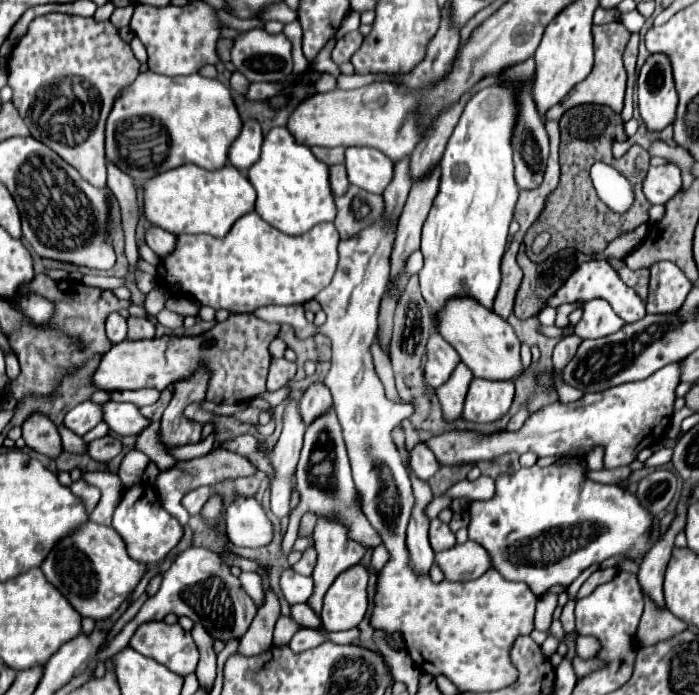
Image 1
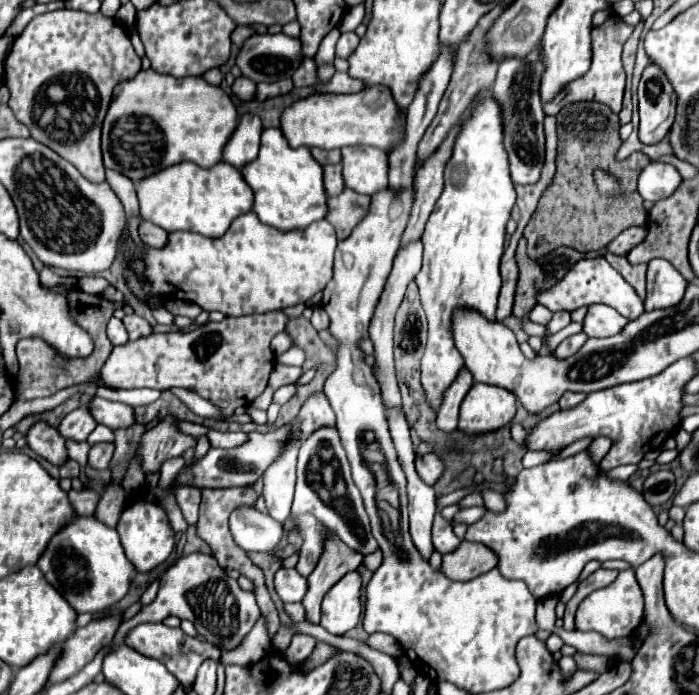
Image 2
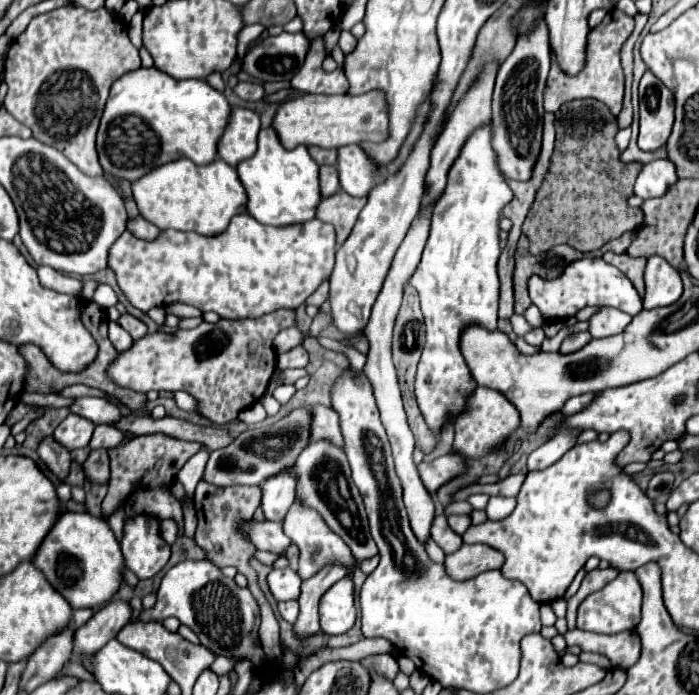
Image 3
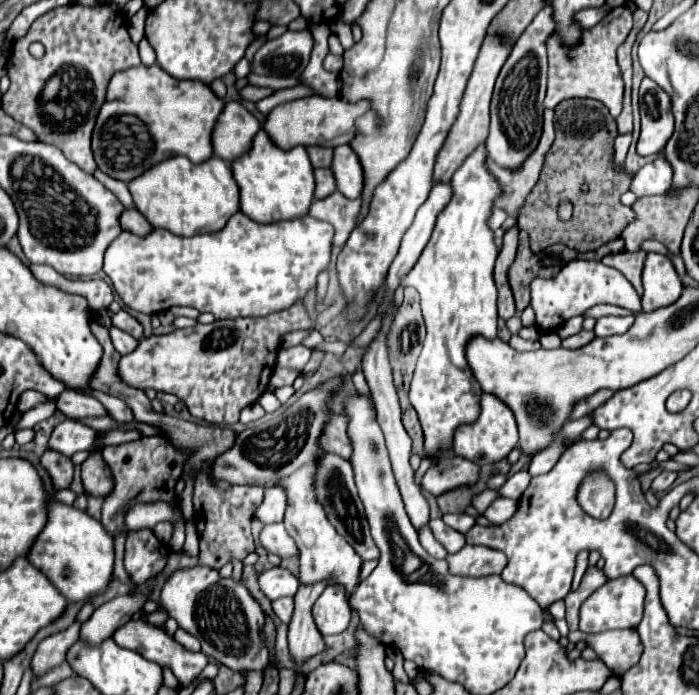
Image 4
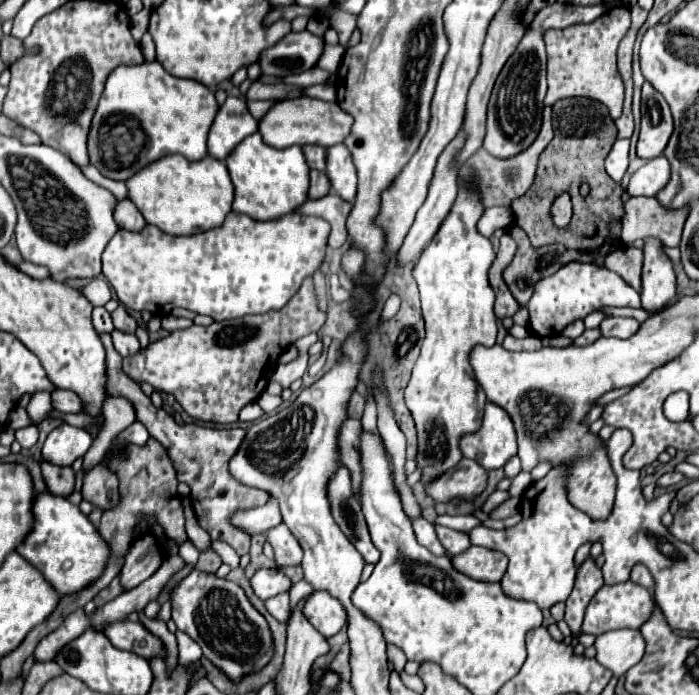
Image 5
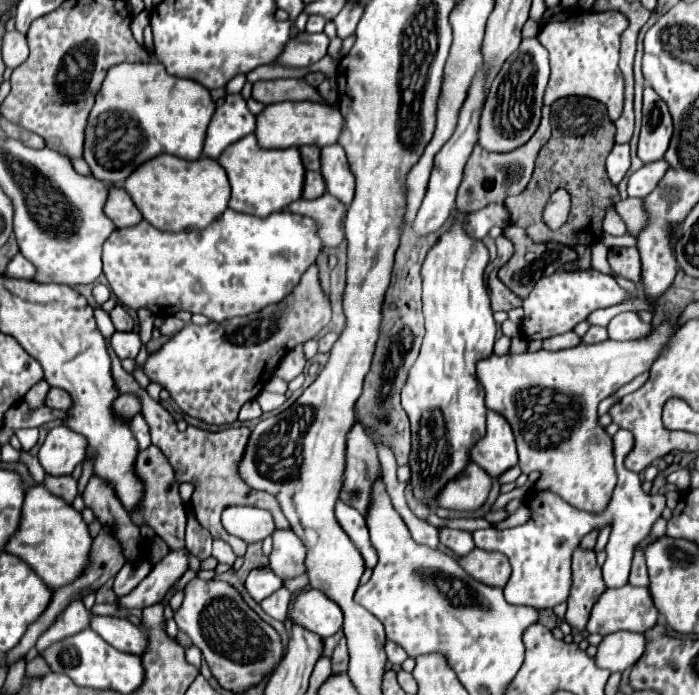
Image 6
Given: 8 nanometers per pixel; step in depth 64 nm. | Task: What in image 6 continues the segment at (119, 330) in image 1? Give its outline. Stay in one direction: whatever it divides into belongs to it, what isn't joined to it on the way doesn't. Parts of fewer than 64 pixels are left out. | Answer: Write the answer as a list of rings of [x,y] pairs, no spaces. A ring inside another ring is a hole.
[[[114,332],[114,336],[110,338],[110,344],[112,344],[112,350],[120,356],[120,360],[136,358],[142,348],[142,342],[136,332]]]

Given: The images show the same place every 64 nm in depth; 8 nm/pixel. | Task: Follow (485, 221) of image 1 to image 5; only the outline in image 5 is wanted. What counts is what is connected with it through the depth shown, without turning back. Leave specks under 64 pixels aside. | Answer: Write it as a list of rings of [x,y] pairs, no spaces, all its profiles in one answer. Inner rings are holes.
[[[458,180],[458,198],[442,222],[440,230],[422,252],[420,262],[414,268],[414,278],[420,288],[422,316],[426,322],[426,338],[422,352],[414,364],[412,378],[404,390],[404,402],[414,418],[416,430],[426,430],[428,442],[436,422],[442,424],[446,448],[436,448],[436,460],[426,456],[426,438],[418,442],[418,464],[422,468],[422,484],[436,480],[442,472],[450,472],[462,460],[460,438],[464,434],[478,432],[482,426],[486,396],[480,384],[474,380],[470,366],[470,352],[474,346],[496,344],[496,316],[494,316],[494,290],[488,282],[488,268],[494,260],[494,250],[488,238],[476,230],[476,222],[482,216],[484,206],[474,188],[466,188]]]

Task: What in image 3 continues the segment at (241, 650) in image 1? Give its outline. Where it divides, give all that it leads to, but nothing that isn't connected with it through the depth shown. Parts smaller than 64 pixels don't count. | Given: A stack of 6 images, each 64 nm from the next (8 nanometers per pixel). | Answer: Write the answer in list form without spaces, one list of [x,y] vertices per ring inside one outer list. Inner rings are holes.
[[[218,656],[214,662],[212,662],[212,666],[210,666],[210,670],[214,672],[214,674],[218,674],[218,676],[222,676],[222,674],[226,674],[226,672],[230,672],[230,670],[234,670],[234,660],[230,660],[230,658],[224,658],[224,656]]]

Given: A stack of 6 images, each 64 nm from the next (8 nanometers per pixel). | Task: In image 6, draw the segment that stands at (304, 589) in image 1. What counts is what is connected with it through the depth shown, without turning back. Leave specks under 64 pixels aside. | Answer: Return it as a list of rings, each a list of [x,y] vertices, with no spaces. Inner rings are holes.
[[[256,568],[248,574],[246,582],[244,582],[248,594],[256,600],[256,602],[262,602],[266,596],[270,596],[272,592],[276,592],[278,588],[282,588],[282,580],[268,568]]]

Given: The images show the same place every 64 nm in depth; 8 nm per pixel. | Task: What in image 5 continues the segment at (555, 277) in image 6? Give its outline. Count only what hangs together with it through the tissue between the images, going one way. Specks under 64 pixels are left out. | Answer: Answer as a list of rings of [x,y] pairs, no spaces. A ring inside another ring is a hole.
[[[570,262],[564,268],[560,268],[554,276],[546,276],[534,286],[534,294],[526,304],[530,312],[530,334],[550,338],[554,334],[560,334],[568,324],[584,320],[590,312],[602,306],[640,308],[640,294],[608,268],[598,268],[596,264]]]

